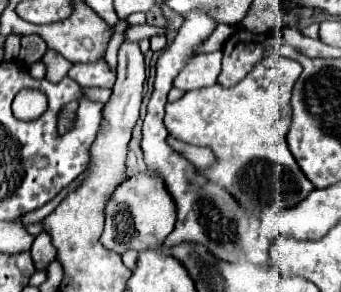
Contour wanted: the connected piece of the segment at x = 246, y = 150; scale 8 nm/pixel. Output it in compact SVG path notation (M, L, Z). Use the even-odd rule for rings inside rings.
M267 56L233 88L215 84L205 90L185 92L183 98L167 104L165 126L169 134L193 146L209 146L215 154L215 162L197 172L221 184L249 214L271 204L293 208L313 190L313 184L301 172L287 146L291 122L289 98L301 70L301 64L295 60Z

